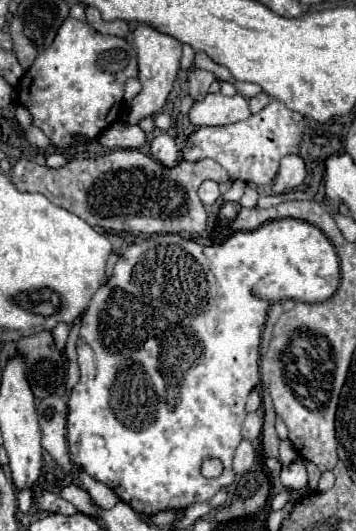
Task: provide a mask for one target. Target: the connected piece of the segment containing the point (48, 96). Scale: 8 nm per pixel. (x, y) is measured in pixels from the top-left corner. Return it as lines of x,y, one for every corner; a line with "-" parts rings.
67,17
65,23
59,27
51,47
39,53
33,67
21,77
17,95
19,103
31,111
33,123
51,139
51,143
57,147
67,147
77,145
77,141
73,141
75,133
85,137
97,137
117,121
123,107
125,81
129,77
137,77
137,53
125,39
101,35
93,27
89,27
89,23

